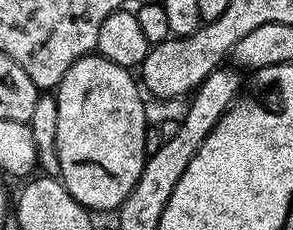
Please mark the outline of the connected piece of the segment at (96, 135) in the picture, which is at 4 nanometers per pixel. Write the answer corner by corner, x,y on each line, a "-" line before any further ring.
101,55
82,56
80,60
73,62
73,66
69,66
53,96
57,104
54,148
60,162
58,179
63,181
71,197
82,208
95,214
114,213
123,205
137,178
143,173
143,161
149,155
145,146
149,121
147,112
143,109
144,93
136,77
134,80
131,76
134,75
128,69
117,66
117,62
109,62

